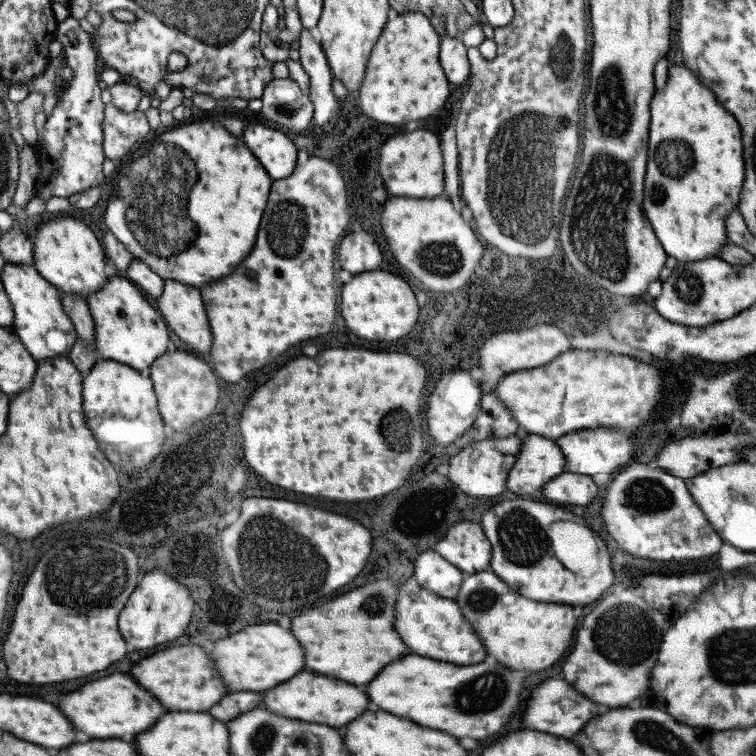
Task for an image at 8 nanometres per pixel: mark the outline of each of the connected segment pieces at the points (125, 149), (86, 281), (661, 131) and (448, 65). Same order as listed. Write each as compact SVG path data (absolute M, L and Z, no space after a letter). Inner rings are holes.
M111 103L104 104L102 124L102 151L105 158L119 163L133 148L135 142L143 140L151 128L143 112L123 112Z
M56 217L40 222L36 227L32 243L31 264L49 284L58 291L73 293L87 298L89 293L99 290L107 276L103 266L107 262L102 243L97 240L81 220L73 217Z
M682 63L673 65L668 71L665 85L661 89L655 88L650 100L649 144L659 148L647 146L647 172L641 208L645 210L645 216L649 218L666 256L673 256L683 262L695 262L717 256L727 241L725 219L740 202L745 172L744 158L741 158L740 129L733 116L727 114L716 101L714 94Z
M440 36L440 45L439 45L439 62L441 62L441 68L447 76L447 80L451 84L463 84L470 75L470 64L468 63L468 58L466 57L468 50L465 48L463 43L461 43L458 36Z

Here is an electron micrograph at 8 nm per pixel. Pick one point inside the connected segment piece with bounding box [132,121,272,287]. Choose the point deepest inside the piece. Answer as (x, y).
(226, 203)

